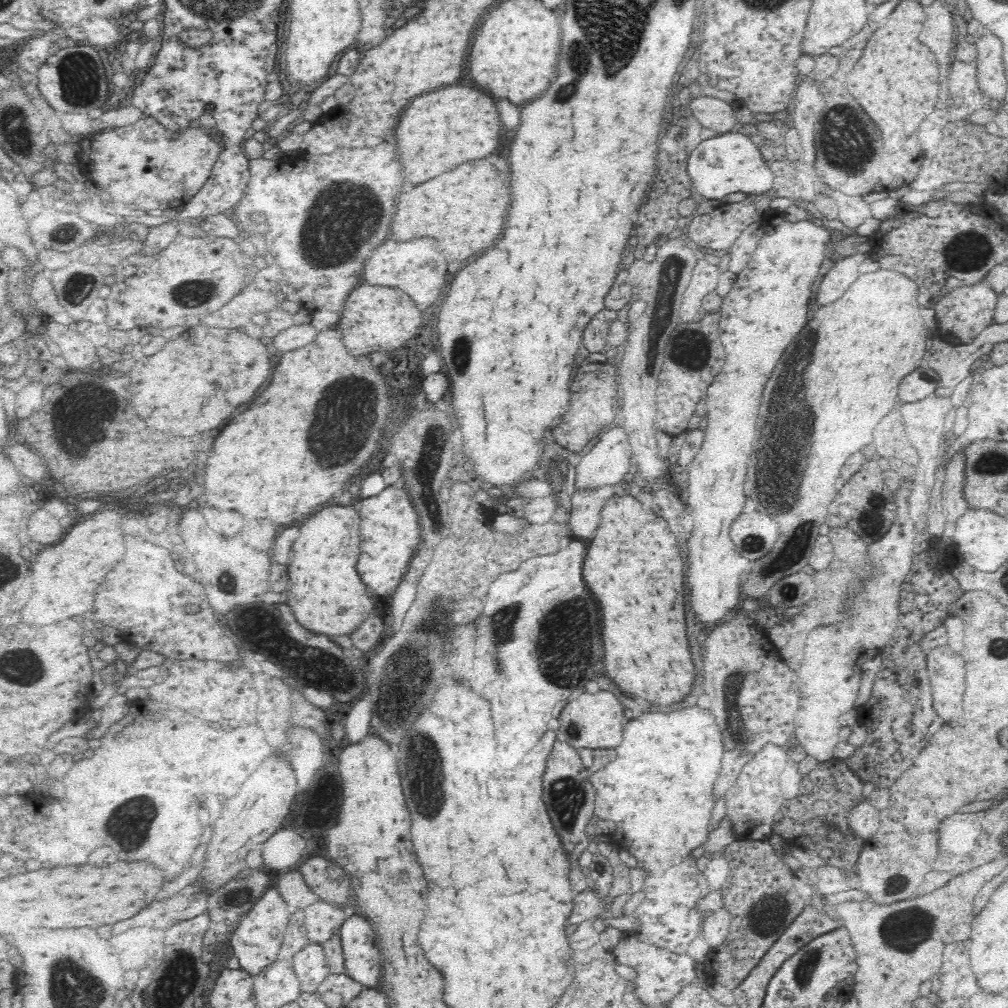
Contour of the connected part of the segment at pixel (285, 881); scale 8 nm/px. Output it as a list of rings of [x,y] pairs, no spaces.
[[[294,868],[294,872],[282,874],[276,880],[275,889],[280,893],[289,912],[295,917],[299,917],[317,899],[297,868]]]

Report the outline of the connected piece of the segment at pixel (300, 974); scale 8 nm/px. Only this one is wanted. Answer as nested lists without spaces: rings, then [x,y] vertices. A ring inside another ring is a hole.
[[[309,942],[292,955],[292,968],[302,993],[317,992],[318,986],[331,974],[324,958],[323,947]]]

